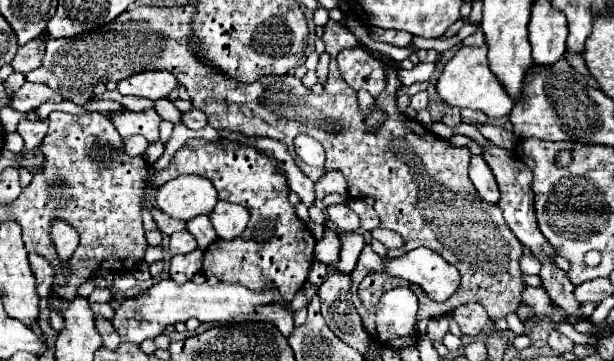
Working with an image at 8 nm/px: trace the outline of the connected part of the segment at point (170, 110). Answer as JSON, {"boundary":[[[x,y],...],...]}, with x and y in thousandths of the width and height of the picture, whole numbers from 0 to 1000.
{"boundary":[[[256,274],[256,280],[252,280],[252,307],[256,307],[265,330],[272,330],[272,335],[279,335],[279,341],[295,341],[295,307],[288,307],[285,291],[282,291],[275,274]]]}

